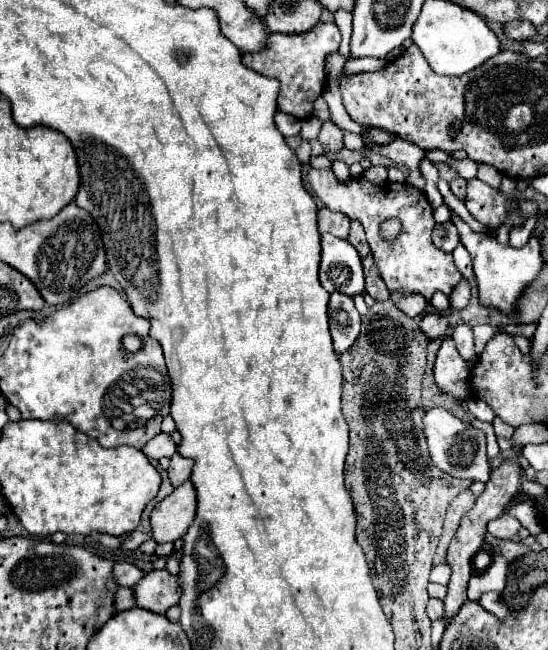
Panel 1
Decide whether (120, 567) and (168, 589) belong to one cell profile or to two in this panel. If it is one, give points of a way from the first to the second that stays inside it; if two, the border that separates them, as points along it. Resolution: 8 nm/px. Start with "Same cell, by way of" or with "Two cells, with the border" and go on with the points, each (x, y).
Two cells, with the border (130, 588), (133, 587), (133, 585), (136, 585), (136, 582), (139, 582), (143, 578), (144, 572)

